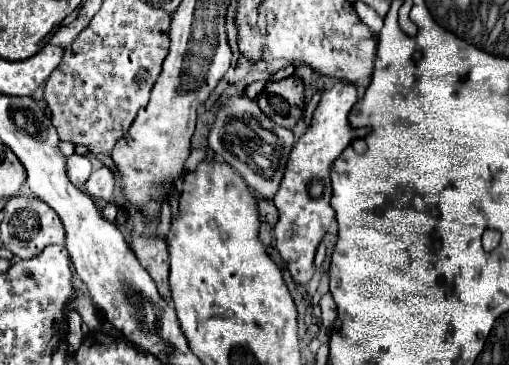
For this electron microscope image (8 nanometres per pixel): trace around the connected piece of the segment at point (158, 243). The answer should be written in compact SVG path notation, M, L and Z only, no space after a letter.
M156 235L148 237L134 237L132 251L138 257L140 265L152 275L156 281L160 295L170 301L170 287L168 287L168 273L170 273L170 257L168 257L168 241Z

